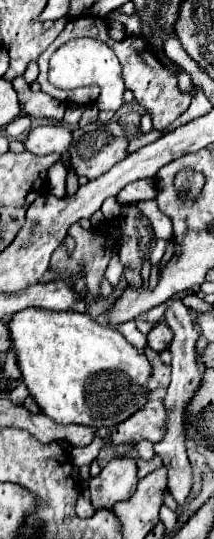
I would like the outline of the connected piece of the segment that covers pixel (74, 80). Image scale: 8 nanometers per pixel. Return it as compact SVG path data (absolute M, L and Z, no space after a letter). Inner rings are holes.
M71 39L65 45L61 45L51 55L51 67L49 67L49 81L63 90L73 90L83 85L99 85L101 95L97 99L97 107L101 111L117 111L123 105L123 79L121 79L121 63L117 55L113 55L113 49L97 39Z

